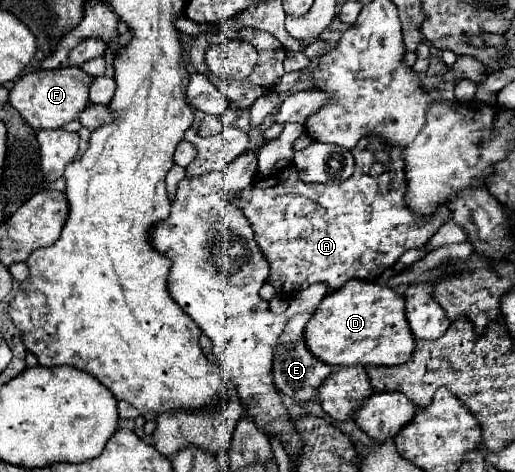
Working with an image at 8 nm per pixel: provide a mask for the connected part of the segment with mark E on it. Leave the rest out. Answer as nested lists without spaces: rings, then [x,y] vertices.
[[[299,313],[299,315],[293,315],[285,323],[283,335],[279,337],[279,345],[275,347],[275,355],[273,355],[275,387],[279,391],[283,391],[285,395],[289,395],[293,399],[301,399],[301,401],[309,401],[311,397],[315,397],[319,383],[335,371],[335,367],[327,367],[327,363],[319,363],[319,359],[315,359],[315,355],[311,355],[311,351],[305,343],[305,325],[307,325],[309,317],[311,317],[311,313]]]

